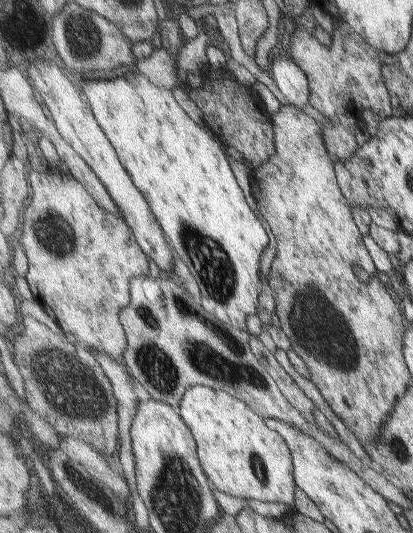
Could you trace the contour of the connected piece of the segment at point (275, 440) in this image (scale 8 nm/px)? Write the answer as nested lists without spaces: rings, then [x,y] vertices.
[[[196,385],[195,387],[190,387],[187,390],[187,394],[184,395],[183,402],[179,408],[180,415],[183,417],[184,422],[191,428],[194,433],[196,442],[199,448],[199,459],[203,465],[203,469],[207,472],[208,478],[212,480],[214,486],[221,490],[222,492],[235,496],[236,498],[261,500],[264,502],[283,502],[292,506],[294,510],[294,502],[296,502],[296,486],[298,486],[295,480],[295,460],[291,452],[291,448],[285,438],[280,434],[280,432],[272,429],[267,421],[259,415],[259,413],[254,412],[244,401],[238,400],[235,396],[228,394],[226,391],[219,391],[204,385]]]

